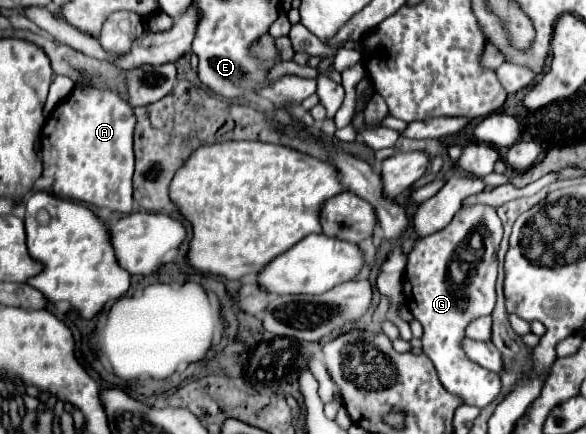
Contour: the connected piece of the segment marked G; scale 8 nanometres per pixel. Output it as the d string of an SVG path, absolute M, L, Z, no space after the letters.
M470 206L462 208L456 216L454 222L450 222L444 230L438 230L436 234L430 234L428 238L422 238L414 250L408 254L408 266L406 266L406 282L404 282L404 300L408 310L412 312L414 318L420 320L424 328L422 336L422 350L424 354L432 360L438 378L442 386L458 396L462 404L478 406L484 408L490 402L494 402L500 394L502 382L500 376L482 368L480 364L474 364L464 348L464 330L470 322L474 322L480 316L488 316L494 310L496 304L496 268L498 268L498 248L502 240L502 222L496 216L496 210L490 206Z

